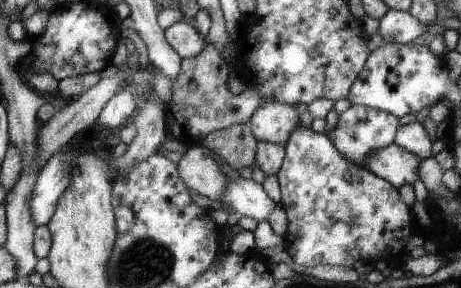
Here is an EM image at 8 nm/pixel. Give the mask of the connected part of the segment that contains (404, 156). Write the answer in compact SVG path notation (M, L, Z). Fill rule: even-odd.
M391 143L387 148L371 152L359 160L358 164L374 175L388 180L394 187L402 187L406 183L412 185L419 178L418 166L421 161L408 148Z

